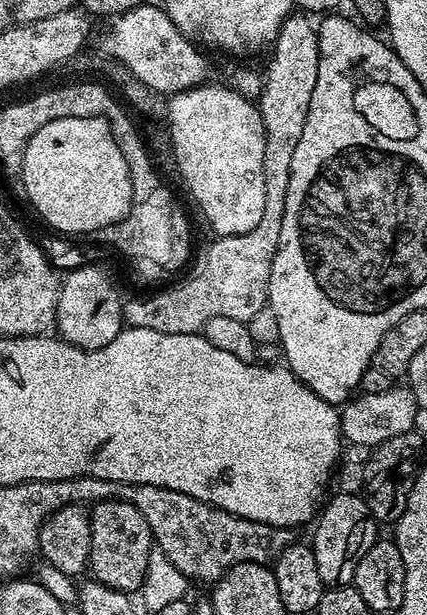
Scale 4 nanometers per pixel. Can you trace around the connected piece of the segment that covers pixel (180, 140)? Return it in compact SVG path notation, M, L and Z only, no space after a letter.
M206 83L197 85L194 89L188 89L182 93L174 93L167 101L167 122L169 121L169 137L173 140L173 157L177 160L177 169L181 172L181 177L185 180L185 185L189 188L189 193L193 196L195 204L201 208L201 213L205 216L205 221L214 229L217 237L230 237L231 235L243 235L263 219L263 207L267 203L267 191L263 188L263 143L265 142L265 132L263 131L263 119L260 108L250 98L244 97L236 89L225 85L213 85Z

